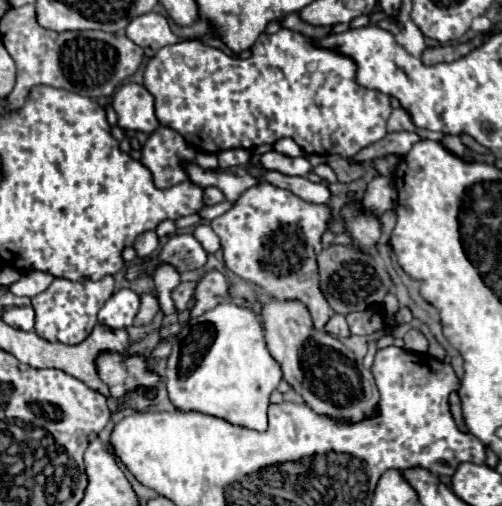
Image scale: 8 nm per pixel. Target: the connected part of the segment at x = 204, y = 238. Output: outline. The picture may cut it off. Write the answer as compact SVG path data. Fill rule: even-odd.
M209 224L197 226L193 235L208 253L213 254L219 250L219 236L213 232Z

